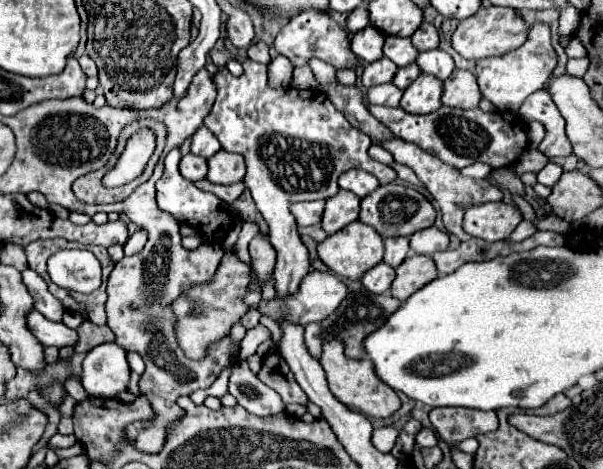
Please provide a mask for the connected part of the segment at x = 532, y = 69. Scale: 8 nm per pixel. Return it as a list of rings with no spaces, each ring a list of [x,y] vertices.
[[[534,24],[528,32],[528,40],[504,54],[504,56],[496,56],[496,58],[484,58],[476,64],[476,78],[478,78],[478,86],[482,90],[482,96],[486,100],[490,100],[498,110],[506,110],[506,112],[518,112],[518,108],[522,106],[522,102],[534,94],[536,90],[542,90],[548,86],[548,80],[552,76],[552,70],[556,66],[556,52],[550,44],[550,26],[548,24]]]

